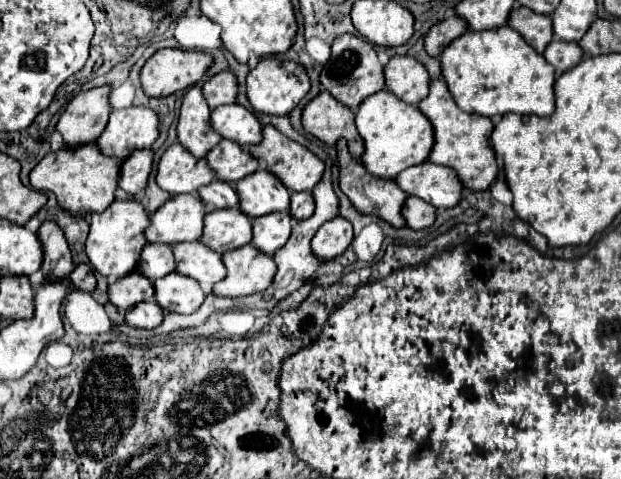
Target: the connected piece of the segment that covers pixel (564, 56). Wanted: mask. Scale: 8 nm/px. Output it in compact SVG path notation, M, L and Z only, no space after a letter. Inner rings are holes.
M552 40L546 50L544 50L544 58L548 64L552 64L558 72L566 72L570 68L574 68L580 60L582 60L582 50L578 44L568 44L562 40Z

